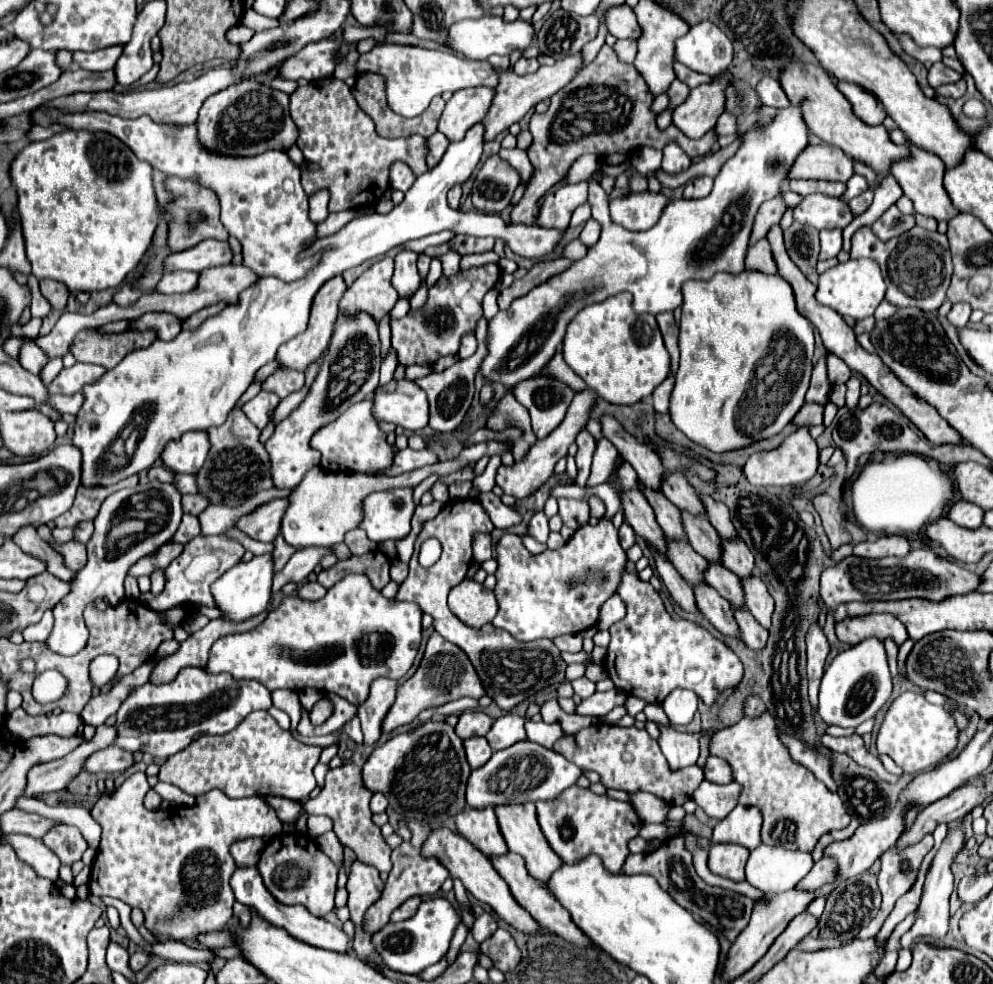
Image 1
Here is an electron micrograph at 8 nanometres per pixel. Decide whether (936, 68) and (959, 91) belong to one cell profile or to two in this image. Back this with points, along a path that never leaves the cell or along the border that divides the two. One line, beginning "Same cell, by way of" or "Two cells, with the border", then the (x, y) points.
Two cells, with the border (936, 90), (937, 87), (946, 84), (956, 83), (957, 81), (959, 81), (959, 79), (962, 79), (964, 77)

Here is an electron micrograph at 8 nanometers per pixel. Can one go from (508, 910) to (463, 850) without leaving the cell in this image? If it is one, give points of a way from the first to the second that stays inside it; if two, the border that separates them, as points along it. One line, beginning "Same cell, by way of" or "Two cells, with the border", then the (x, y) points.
Same cell, by way of (499, 899)

